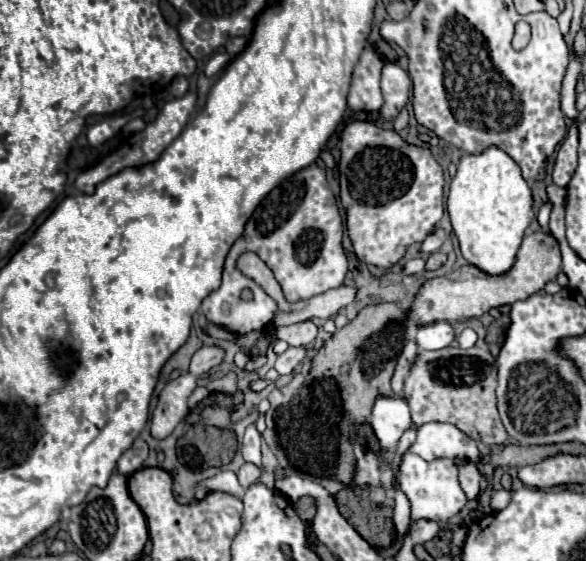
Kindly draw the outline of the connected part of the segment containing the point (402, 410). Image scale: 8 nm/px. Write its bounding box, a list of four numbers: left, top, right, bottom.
[370,396,412,452]

